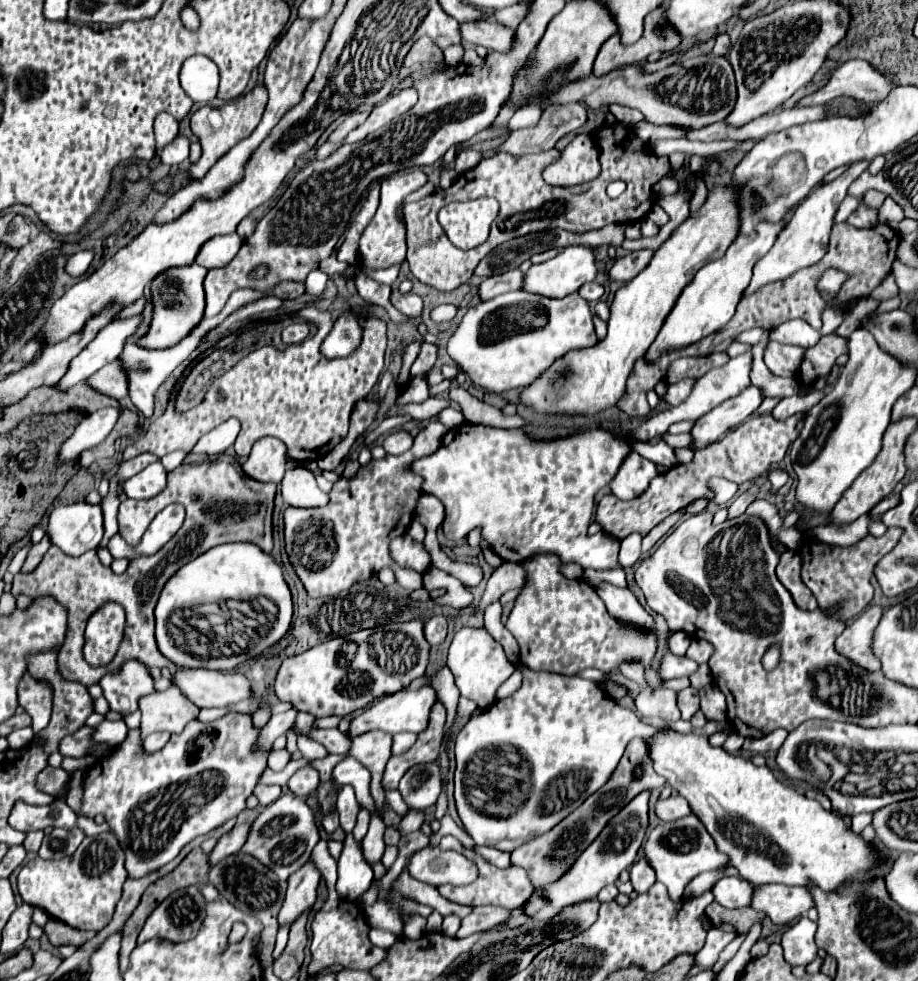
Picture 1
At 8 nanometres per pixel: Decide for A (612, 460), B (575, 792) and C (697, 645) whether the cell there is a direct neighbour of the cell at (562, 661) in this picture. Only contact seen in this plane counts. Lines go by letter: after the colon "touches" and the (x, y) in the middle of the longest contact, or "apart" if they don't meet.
A: touches (544, 552)
B: touches (547, 670)
C: apart

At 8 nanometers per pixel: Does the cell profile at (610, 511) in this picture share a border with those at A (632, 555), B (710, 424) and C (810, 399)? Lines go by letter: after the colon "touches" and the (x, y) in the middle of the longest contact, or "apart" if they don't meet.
A: touches (632, 533)
B: touches (726, 433)
C: touches (782, 419)

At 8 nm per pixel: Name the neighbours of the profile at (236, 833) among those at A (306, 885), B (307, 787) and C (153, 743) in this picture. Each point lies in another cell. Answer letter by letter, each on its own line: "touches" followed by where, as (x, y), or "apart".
A: apart
B: apart
C: apart

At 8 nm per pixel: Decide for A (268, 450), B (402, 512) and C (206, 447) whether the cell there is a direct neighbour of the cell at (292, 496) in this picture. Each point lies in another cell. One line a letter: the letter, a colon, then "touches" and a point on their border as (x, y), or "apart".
A: touches (288, 469)
B: touches (311, 506)
C: apart

